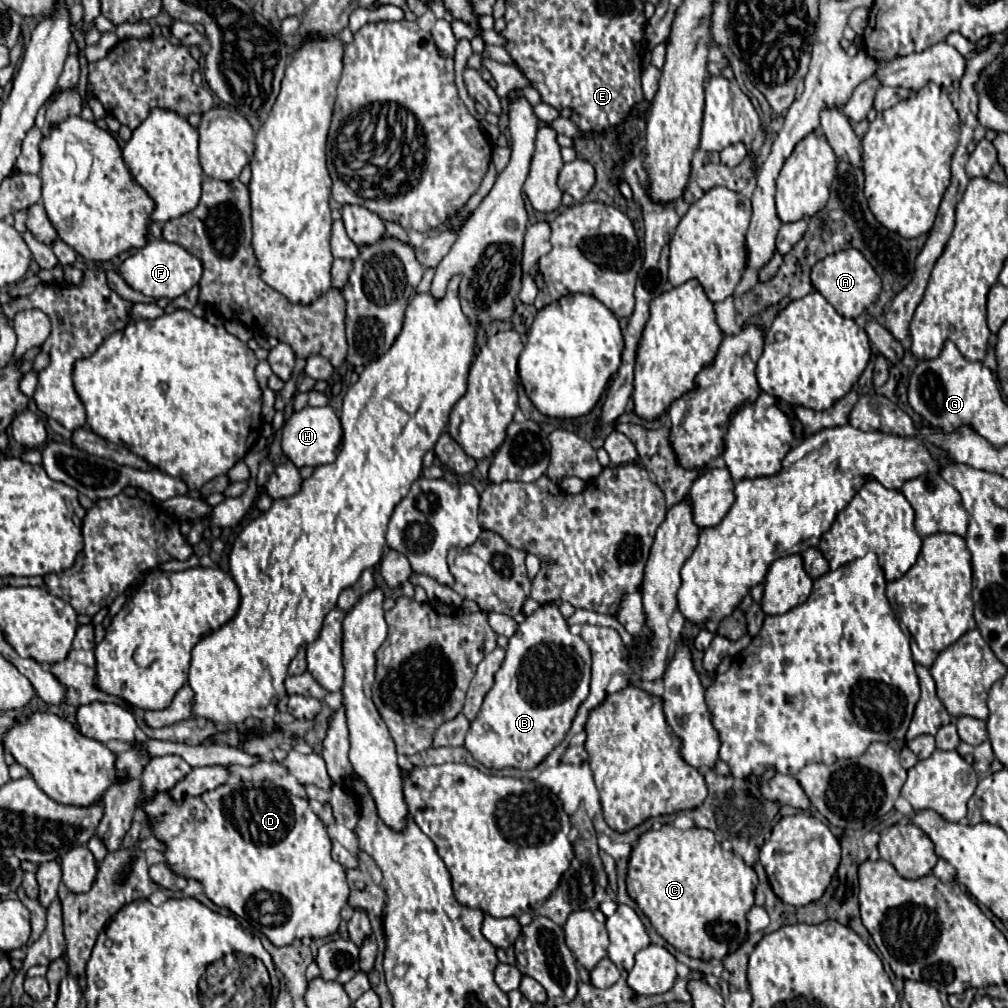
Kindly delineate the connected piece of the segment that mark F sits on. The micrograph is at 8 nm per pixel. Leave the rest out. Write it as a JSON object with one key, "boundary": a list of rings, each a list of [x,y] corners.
{"boundary":[[[150,239],[142,249],[138,249],[138,253],[134,253],[132,257],[128,257],[118,273],[124,277],[124,281],[150,297],[168,297],[168,299],[176,299],[180,295],[184,295],[190,287],[194,287],[200,277],[202,277],[202,261],[198,257],[194,257],[190,251],[186,251],[184,247],[176,245],[176,243],[168,243],[168,241],[160,241],[160,239]]]}

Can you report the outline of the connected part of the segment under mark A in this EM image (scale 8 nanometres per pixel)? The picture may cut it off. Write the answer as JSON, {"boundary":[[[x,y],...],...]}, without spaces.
{"boundary":[[[844,249],[838,253],[832,253],[824,259],[820,259],[814,267],[812,267],[812,285],[818,293],[824,295],[824,299],[844,317],[856,319],[858,315],[864,313],[864,309],[874,303],[880,295],[882,283],[878,273],[874,271],[874,267],[866,261],[866,257],[858,251],[858,249]]]}

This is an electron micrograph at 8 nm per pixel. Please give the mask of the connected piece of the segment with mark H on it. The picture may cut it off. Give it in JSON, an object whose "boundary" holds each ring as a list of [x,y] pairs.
{"boundary":[[[304,407],[302,411],[292,413],[292,417],[284,423],[282,429],[282,451],[296,467],[316,467],[324,463],[332,463],[336,459],[336,451],[342,443],[342,427],[340,419],[332,411],[332,407]]]}

